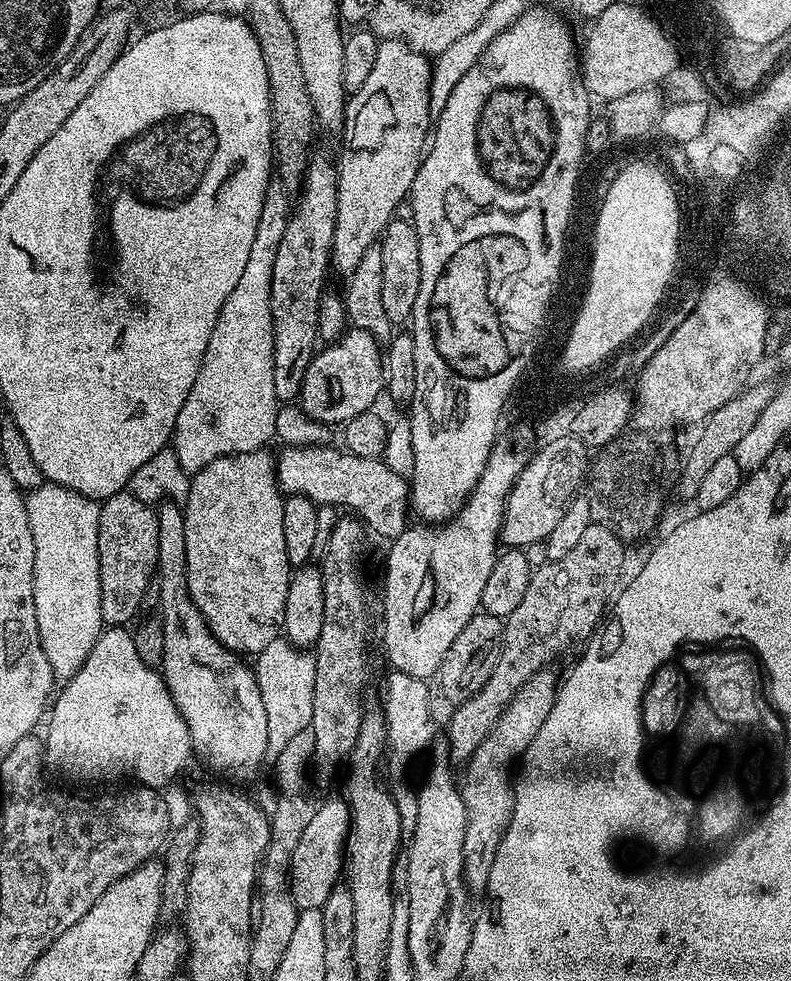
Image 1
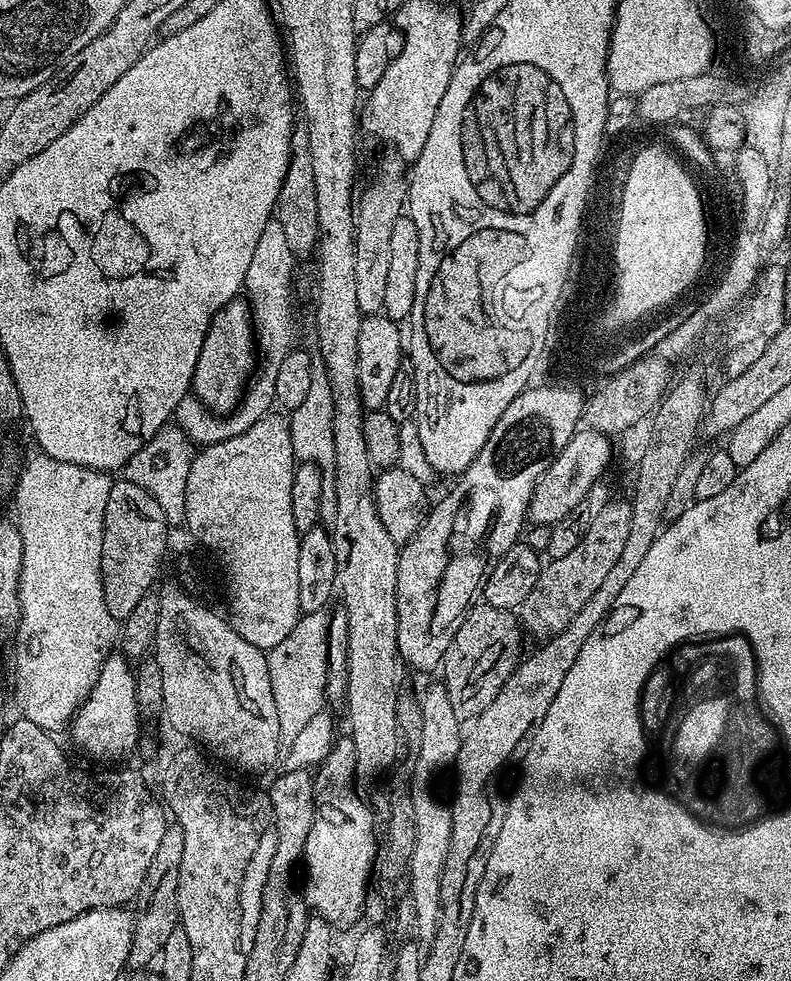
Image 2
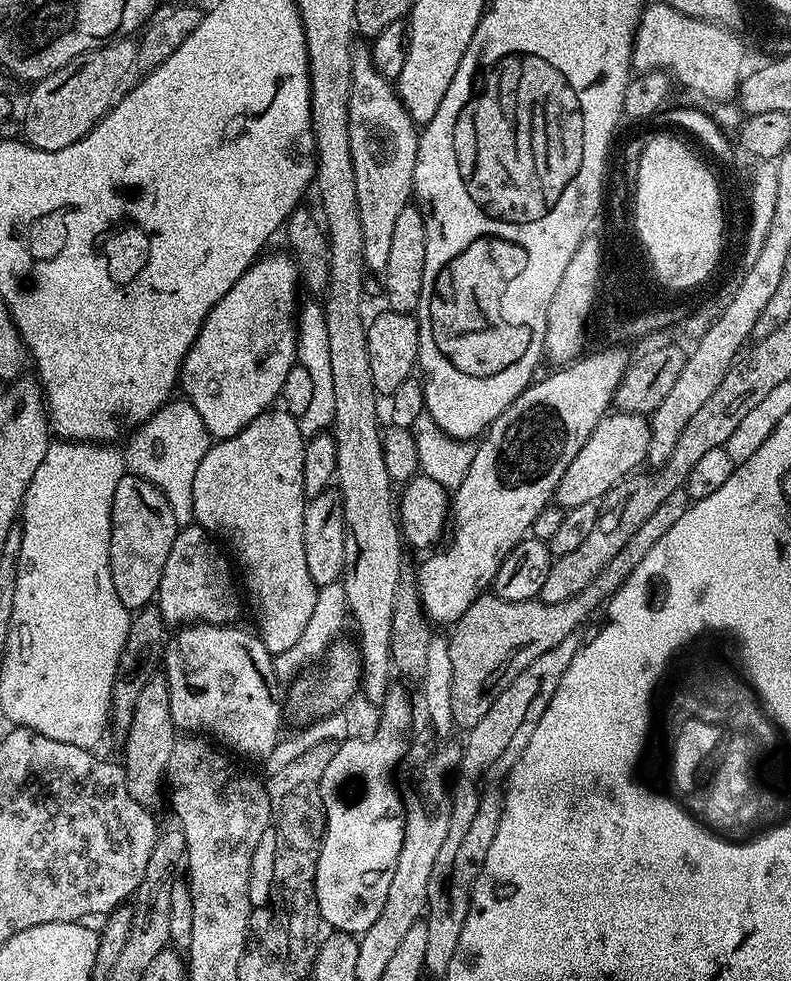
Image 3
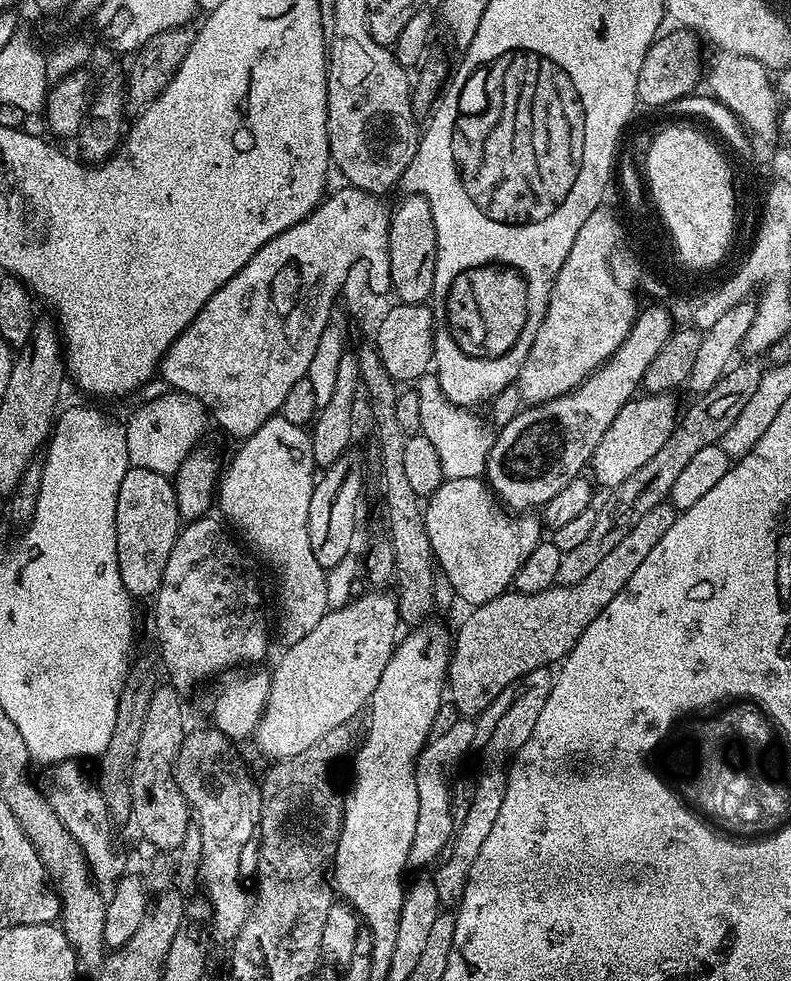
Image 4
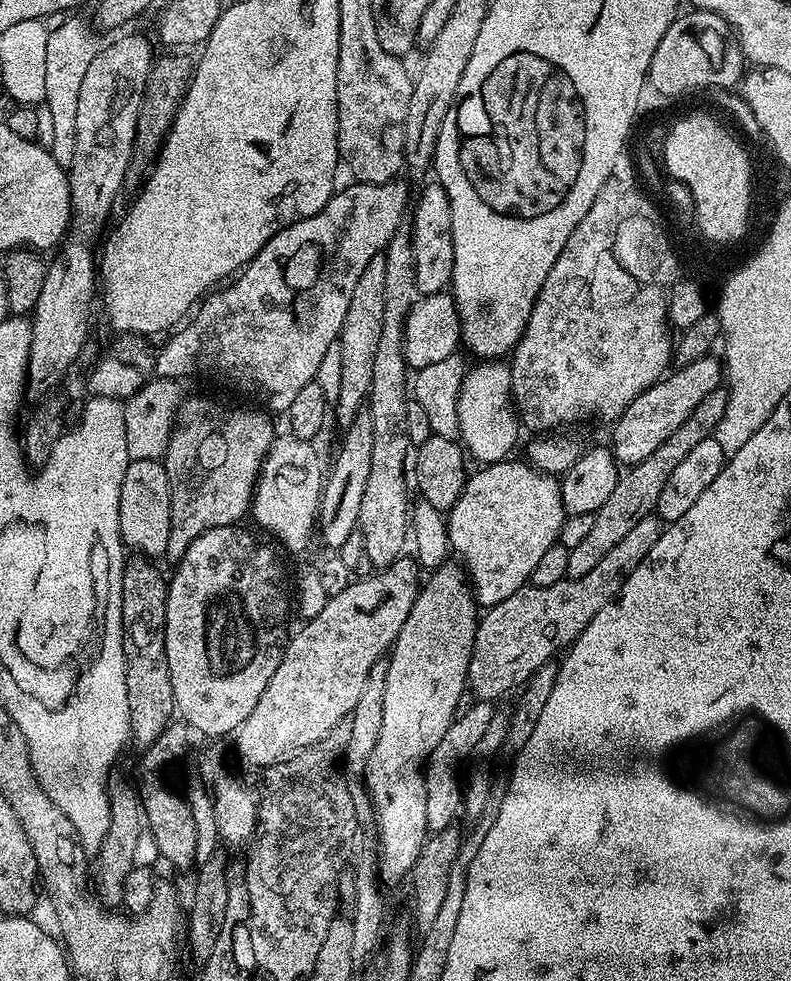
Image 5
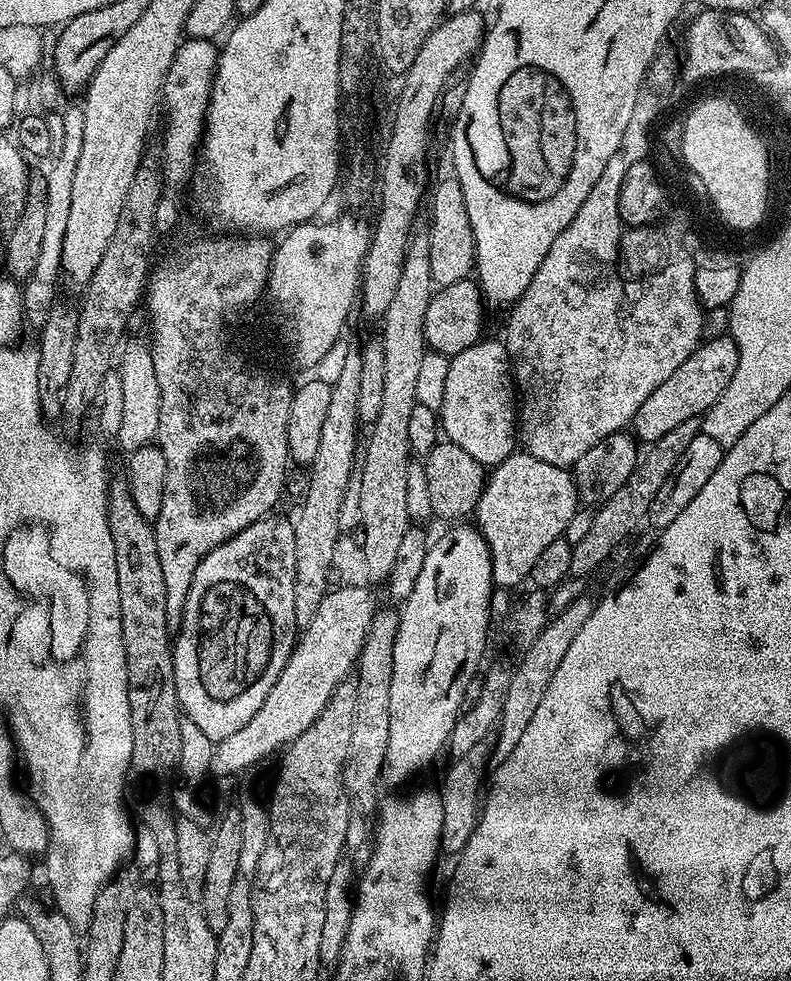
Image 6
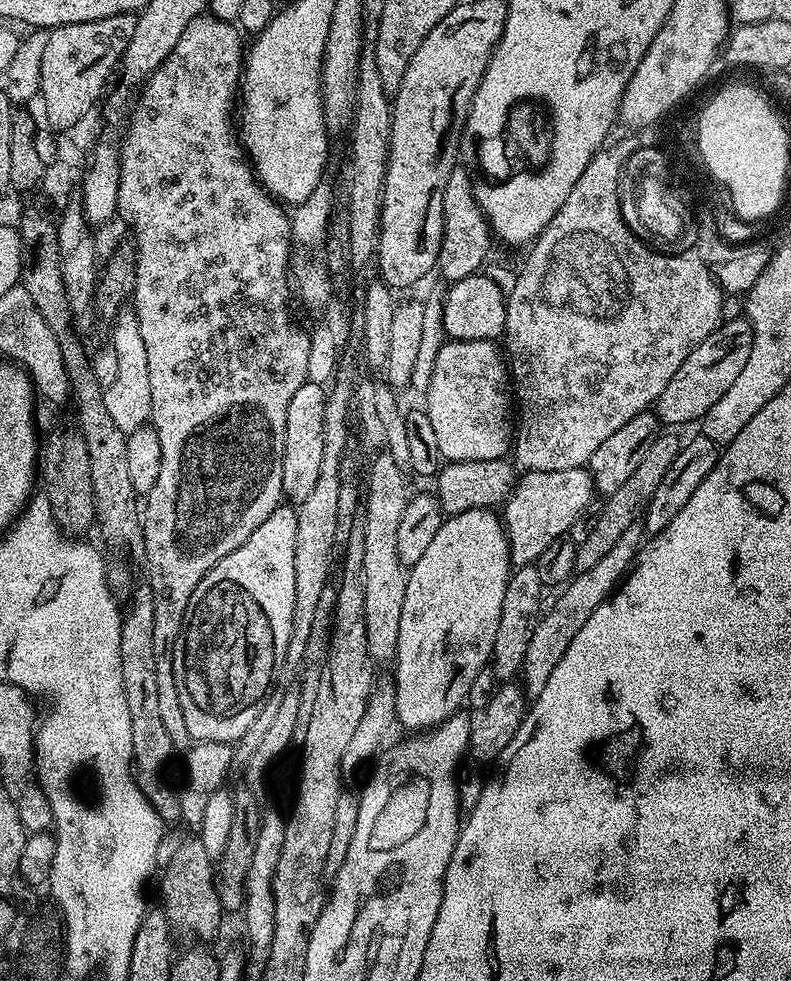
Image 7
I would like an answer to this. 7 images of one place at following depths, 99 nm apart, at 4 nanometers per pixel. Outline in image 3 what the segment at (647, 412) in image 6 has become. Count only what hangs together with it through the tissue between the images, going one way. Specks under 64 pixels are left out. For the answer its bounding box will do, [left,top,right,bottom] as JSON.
[554,410,651,510]

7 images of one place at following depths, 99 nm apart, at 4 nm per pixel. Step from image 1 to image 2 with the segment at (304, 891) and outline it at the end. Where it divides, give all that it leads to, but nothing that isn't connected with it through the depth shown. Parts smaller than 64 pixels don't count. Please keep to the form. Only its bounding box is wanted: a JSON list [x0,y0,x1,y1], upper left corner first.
[302,738,378,929]

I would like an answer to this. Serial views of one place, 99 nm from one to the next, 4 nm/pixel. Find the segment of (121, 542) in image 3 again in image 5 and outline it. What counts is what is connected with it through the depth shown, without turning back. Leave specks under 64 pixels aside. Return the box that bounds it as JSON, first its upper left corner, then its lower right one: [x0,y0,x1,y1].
[118,460,172,557]

